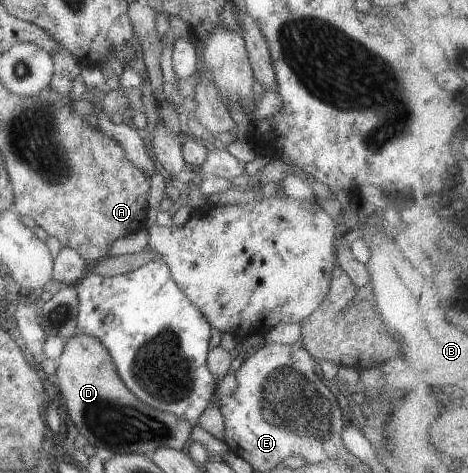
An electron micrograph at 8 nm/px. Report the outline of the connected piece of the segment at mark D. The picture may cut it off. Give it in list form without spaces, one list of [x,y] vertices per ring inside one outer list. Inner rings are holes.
[[[71,334],[55,365],[57,389],[63,397],[63,405],[91,449],[103,448],[111,454],[145,454],[158,447],[183,449],[193,427],[190,421],[150,408],[135,398],[117,375],[108,349],[96,337]]]

